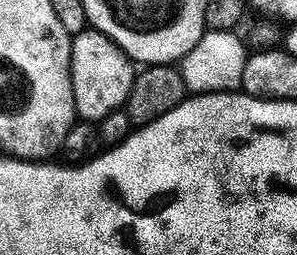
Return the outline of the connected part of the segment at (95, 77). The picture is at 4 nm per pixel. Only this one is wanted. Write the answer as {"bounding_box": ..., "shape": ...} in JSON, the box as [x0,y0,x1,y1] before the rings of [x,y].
{"bounding_box":[72,27,137,123],"shape":[[[85,27],[72,37],[72,86],[76,112],[83,120],[98,123],[127,102],[137,70],[134,62],[97,29]]]}

